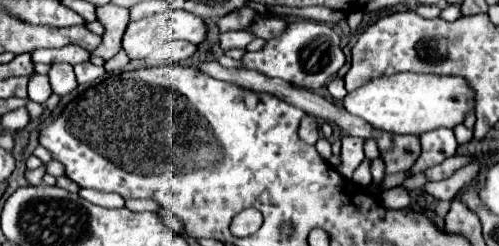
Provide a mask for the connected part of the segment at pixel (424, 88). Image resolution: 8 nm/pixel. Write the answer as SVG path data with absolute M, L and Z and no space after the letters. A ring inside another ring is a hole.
M391 74L369 80L355 92L345 96L345 110L363 118L377 130L393 134L415 134L435 130L439 126L453 128L463 122L467 110L473 110L473 90L459 76L435 76L435 74Z

